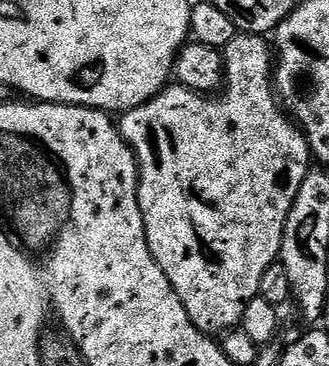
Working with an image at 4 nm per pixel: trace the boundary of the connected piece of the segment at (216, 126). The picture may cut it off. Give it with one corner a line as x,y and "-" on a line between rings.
239,33
231,41
231,45
223,48
223,54
225,82
223,90
216,97
210,97
208,94
198,93
180,85
170,85
161,90
151,101
124,112
119,119
121,136
125,138
127,145
133,151
133,156
137,159
136,210
139,212
140,226
144,227
147,233
147,245
159,269
167,273
167,281
171,281
179,301
183,301
183,309
187,309
187,317
191,317
193,324
210,337
221,337
226,332
240,328
242,313
252,299
260,296
263,273
271,264
278,262
288,213
295,203
300,186
303,185
304,179
311,170
309,142
306,141
301,128
282,110
275,98
275,51
270,40
263,35

